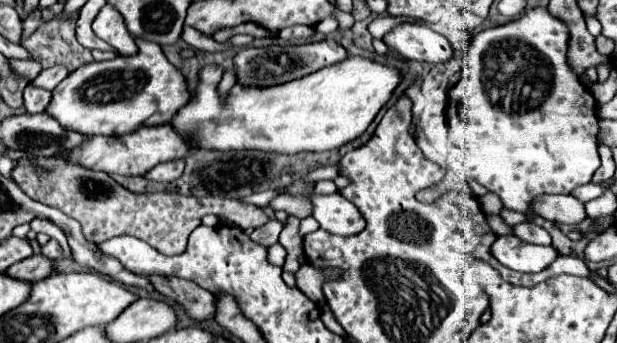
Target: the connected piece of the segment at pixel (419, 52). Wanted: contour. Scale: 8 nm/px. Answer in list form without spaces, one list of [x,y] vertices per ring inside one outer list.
[[[421,23],[399,25],[391,33],[387,33],[383,41],[405,59],[445,63],[453,57],[453,47],[447,37]]]

